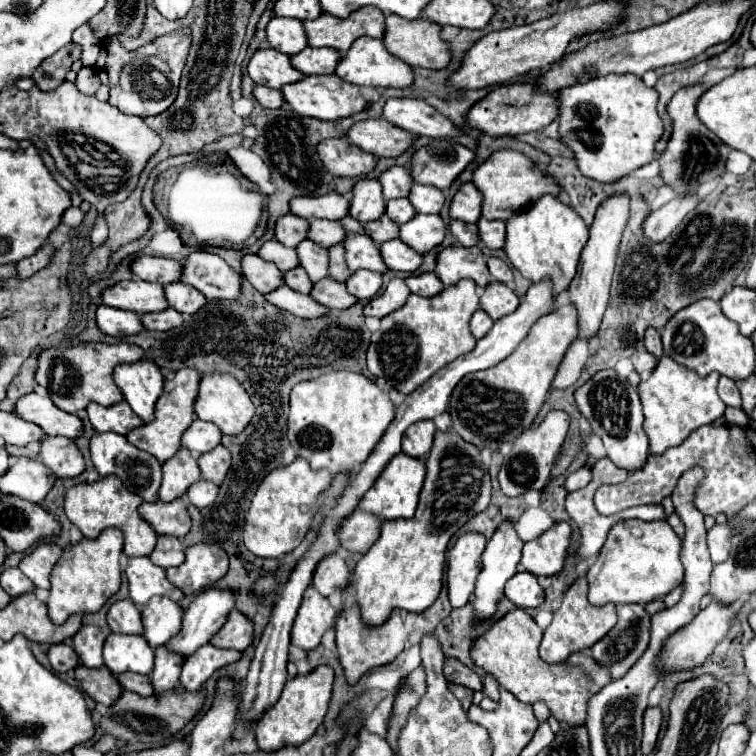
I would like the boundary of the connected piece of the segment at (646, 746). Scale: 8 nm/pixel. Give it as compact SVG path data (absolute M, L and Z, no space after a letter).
M649 707L645 711L645 717L643 717L643 745L641 745L643 755L649 755L655 749L657 735L659 735L659 729L661 729L661 719L663 719L663 715L661 715L659 707Z

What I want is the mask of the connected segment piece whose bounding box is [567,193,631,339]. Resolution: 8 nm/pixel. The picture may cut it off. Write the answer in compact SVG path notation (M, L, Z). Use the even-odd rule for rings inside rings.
M615 193L603 199L595 211L593 225L589 227L589 239L581 251L581 261L577 267L577 275L573 277L569 285L569 297L571 303L579 311L579 337L593 337L599 329L599 323L603 319L607 299L609 299L609 287L611 287L611 277L615 269L615 259L619 253L621 237L629 221L629 203L631 197L627 193Z

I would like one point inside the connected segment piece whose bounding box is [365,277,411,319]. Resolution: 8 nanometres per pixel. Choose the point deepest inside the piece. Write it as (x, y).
(396, 293)

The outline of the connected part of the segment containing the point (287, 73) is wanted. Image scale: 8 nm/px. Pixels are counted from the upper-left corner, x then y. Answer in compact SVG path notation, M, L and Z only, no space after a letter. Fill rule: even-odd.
M271 47L257 49L253 53L253 57L247 65L247 73L257 85L267 85L273 89L279 89L285 83L295 83L301 77L305 77L291 65L289 55L285 55L277 49L271 49Z

